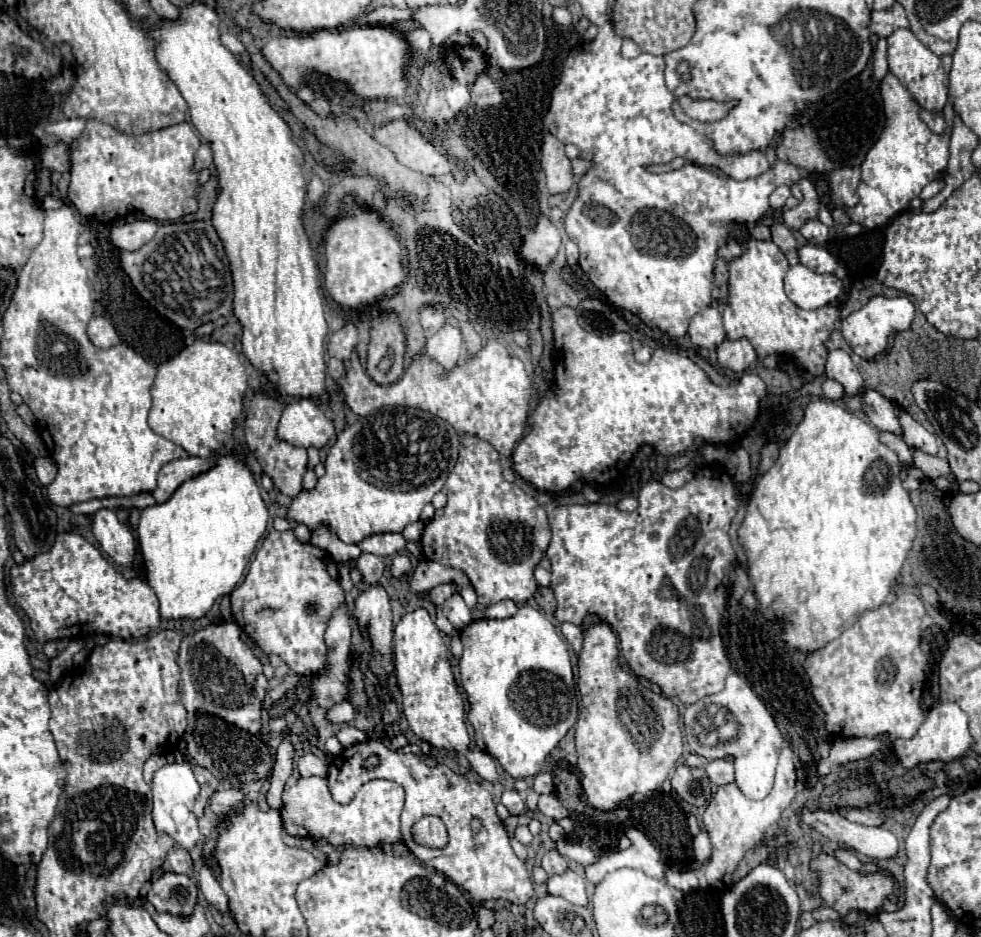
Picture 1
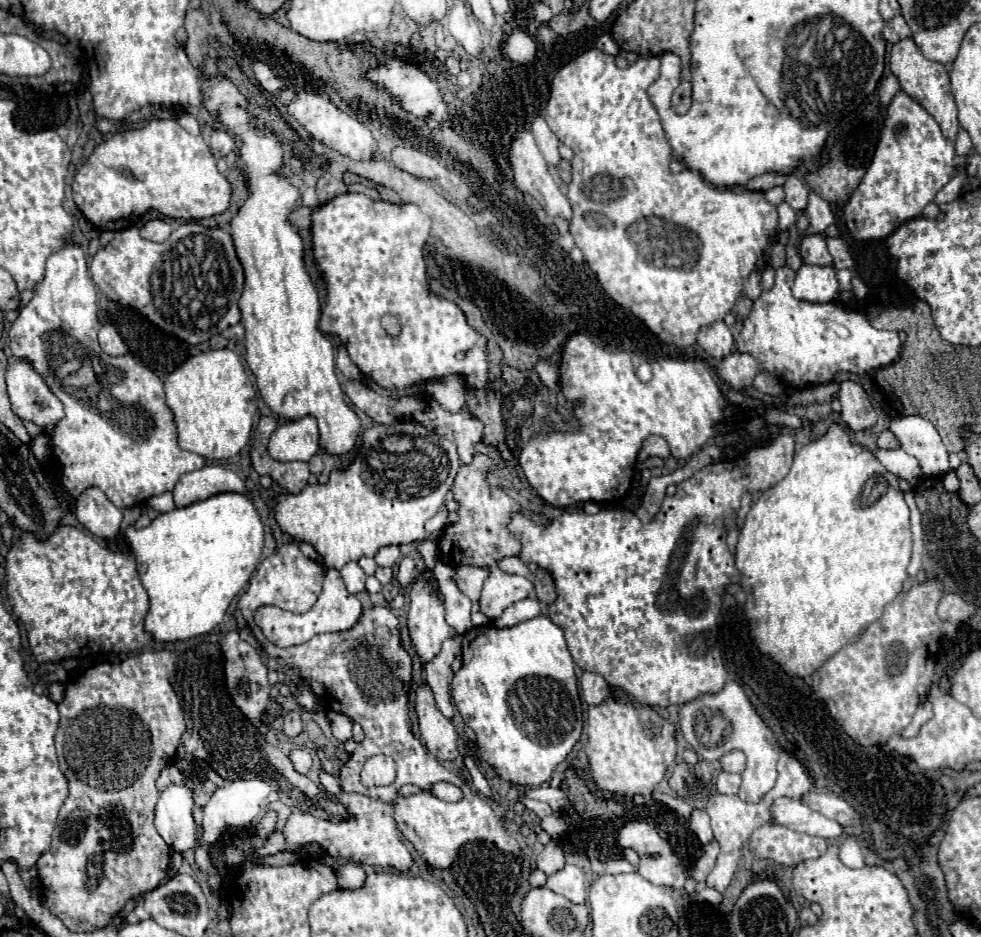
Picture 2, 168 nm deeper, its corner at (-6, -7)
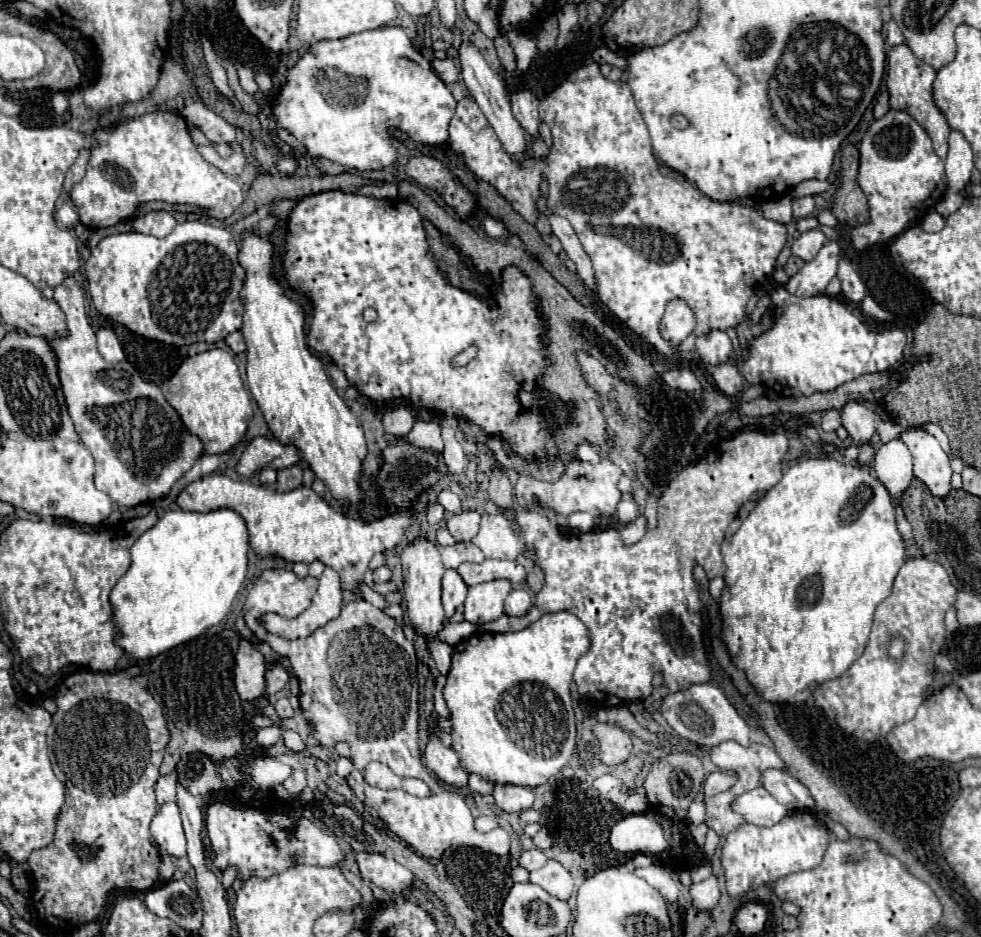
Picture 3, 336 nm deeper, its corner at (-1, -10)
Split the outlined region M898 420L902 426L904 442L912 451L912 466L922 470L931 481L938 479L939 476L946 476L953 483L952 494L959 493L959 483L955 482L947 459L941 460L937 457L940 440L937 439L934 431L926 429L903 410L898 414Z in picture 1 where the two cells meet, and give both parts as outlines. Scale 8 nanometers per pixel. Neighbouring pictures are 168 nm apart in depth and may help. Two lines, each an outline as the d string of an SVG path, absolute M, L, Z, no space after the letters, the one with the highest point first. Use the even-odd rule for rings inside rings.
M903 410L898 414L898 420L902 426L904 442L909 447L915 447L922 453L937 455L940 440L937 439L934 431L926 429Z
M910 447L913 456L913 465L915 468L922 470L927 479L934 481L939 476L946 476L953 483L952 494L959 493L959 483L955 482L955 477L951 473L950 465L947 459L941 460L937 455L922 453L915 447Z

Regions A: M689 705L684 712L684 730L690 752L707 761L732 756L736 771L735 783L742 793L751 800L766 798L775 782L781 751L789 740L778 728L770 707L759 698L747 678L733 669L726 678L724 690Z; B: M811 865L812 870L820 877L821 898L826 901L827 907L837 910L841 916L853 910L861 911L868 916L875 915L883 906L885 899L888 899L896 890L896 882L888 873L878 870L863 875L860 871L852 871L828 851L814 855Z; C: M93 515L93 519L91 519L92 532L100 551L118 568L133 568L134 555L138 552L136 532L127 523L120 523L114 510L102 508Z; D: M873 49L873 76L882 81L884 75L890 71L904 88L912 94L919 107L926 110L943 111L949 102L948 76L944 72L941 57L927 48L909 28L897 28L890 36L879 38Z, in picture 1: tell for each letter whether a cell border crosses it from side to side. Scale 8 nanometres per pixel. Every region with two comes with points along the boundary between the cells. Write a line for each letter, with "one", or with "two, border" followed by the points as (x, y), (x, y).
A: one
B: one
C: one
D: two, border (887, 39), (886, 60), (889, 70)

